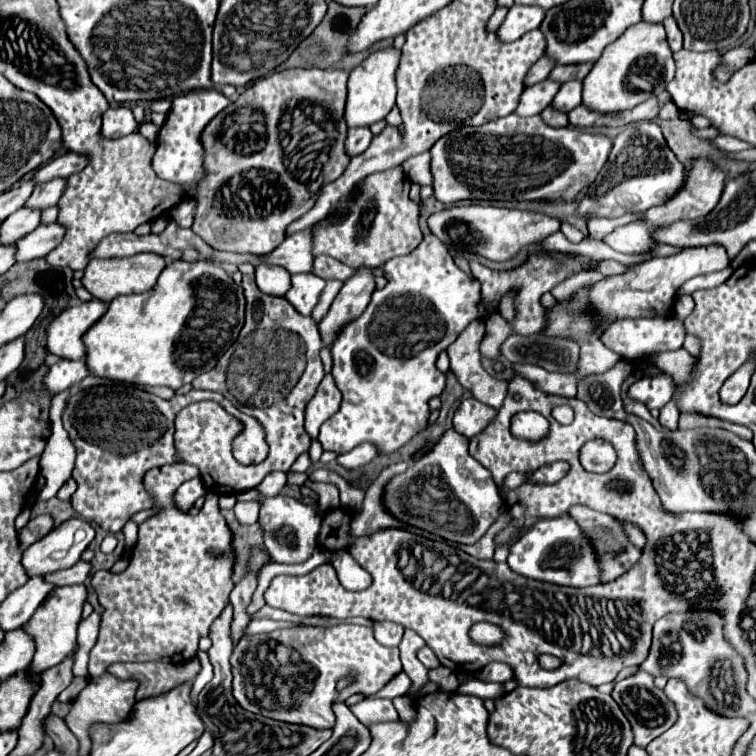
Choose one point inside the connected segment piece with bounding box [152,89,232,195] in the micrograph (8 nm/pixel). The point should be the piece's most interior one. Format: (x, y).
(179, 156)

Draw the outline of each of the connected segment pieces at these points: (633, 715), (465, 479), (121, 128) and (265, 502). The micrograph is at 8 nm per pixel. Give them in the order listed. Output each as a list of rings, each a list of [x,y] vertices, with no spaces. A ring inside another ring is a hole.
[[[638,671],[636,675],[616,683],[612,697],[620,705],[626,719],[630,721],[632,731],[634,731],[634,745],[638,745],[638,747],[646,747],[652,739],[656,739],[660,733],[664,733],[672,723],[676,723],[678,715],[676,715],[674,703],[664,695],[662,689],[658,689],[654,685],[652,675],[648,675],[646,671]]]
[[[454,429],[446,431],[426,455],[408,467],[408,471],[386,483],[382,503],[386,511],[402,523],[466,545],[476,543],[506,507],[500,495],[496,497],[496,483],[490,471],[470,457],[468,439]]]
[[[116,105],[116,107],[110,107],[102,115],[102,129],[100,129],[100,133],[106,139],[118,139],[118,137],[134,133],[136,127],[138,127],[138,123],[134,121],[132,111],[128,107]]]
[[[256,489],[244,491],[236,495],[238,501],[258,501],[260,503],[260,517],[258,523],[264,529],[264,545],[276,563],[302,563],[306,561],[314,549],[318,547],[318,533],[322,527],[324,513],[318,505],[306,505],[292,497],[264,497]]]

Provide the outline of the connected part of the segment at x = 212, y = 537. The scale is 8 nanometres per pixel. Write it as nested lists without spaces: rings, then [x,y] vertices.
[[[164,465],[148,471],[144,477],[144,485],[156,497],[158,515],[140,525],[138,543],[132,551],[130,565],[122,573],[96,571],[92,575],[92,587],[98,593],[98,601],[104,607],[100,621],[100,635],[96,645],[90,651],[88,673],[92,677],[100,677],[112,663],[116,661],[170,661],[174,655],[174,663],[184,663],[192,659],[198,651],[198,639],[208,635],[212,621],[222,613],[228,605],[228,595],[234,589],[232,583],[232,567],[234,567],[234,547],[232,547],[232,531],[216,507],[216,495],[208,495],[204,507],[198,515],[180,513],[174,503],[174,491],[188,479],[198,477],[200,471],[194,465]]]

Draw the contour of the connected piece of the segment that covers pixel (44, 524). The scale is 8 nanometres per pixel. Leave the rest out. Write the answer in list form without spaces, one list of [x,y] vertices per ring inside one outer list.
[[[38,515],[28,521],[24,531],[20,531],[20,543],[22,547],[30,547],[38,539],[42,539],[46,533],[50,533],[54,527],[54,519],[50,515]]]

